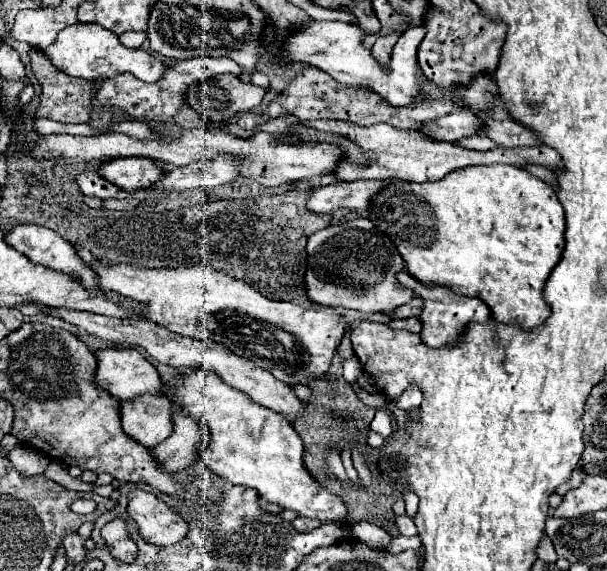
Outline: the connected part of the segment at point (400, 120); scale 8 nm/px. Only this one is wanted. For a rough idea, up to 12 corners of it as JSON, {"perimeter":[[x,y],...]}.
{"perimeter":[[307,67],[265,115],[421,129],[453,101],[397,109]]}

